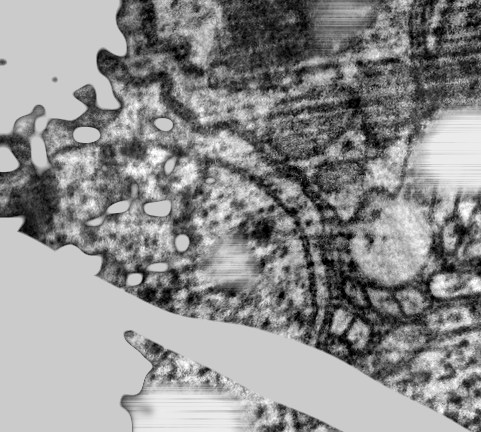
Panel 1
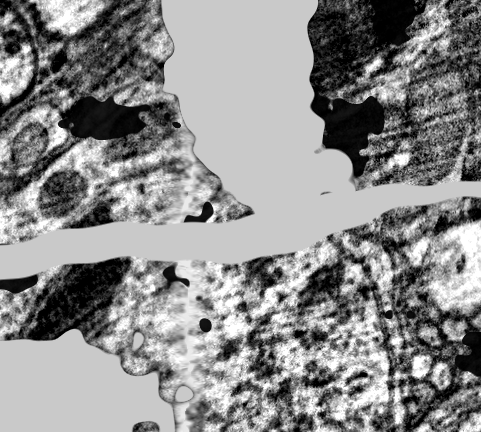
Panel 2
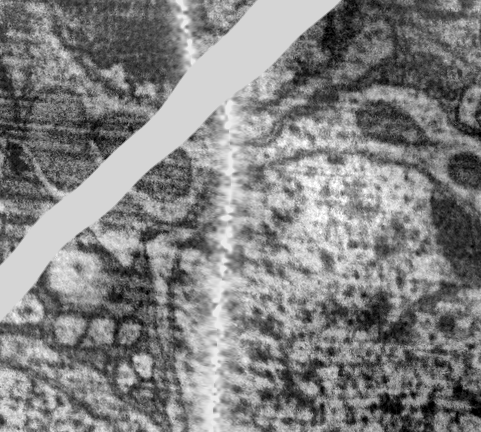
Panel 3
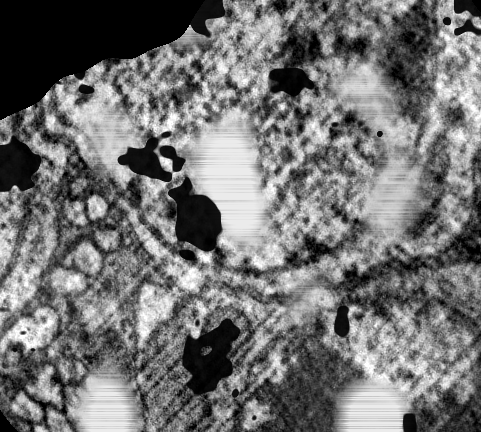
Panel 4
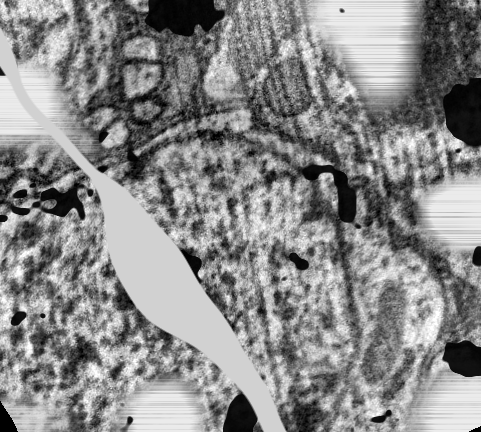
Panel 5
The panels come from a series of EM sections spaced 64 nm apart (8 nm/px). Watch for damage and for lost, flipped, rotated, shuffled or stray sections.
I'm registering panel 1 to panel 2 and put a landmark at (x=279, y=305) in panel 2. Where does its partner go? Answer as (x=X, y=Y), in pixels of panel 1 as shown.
(x=201, y=255)

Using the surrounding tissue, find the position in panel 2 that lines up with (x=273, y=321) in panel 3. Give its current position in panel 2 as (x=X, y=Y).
(x=289, y=351)

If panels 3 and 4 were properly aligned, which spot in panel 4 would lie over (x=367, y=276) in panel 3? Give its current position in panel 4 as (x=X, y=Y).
(x=306, y=114)

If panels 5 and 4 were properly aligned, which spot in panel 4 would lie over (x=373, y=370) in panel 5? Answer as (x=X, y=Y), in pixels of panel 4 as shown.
(x=440, y=136)

